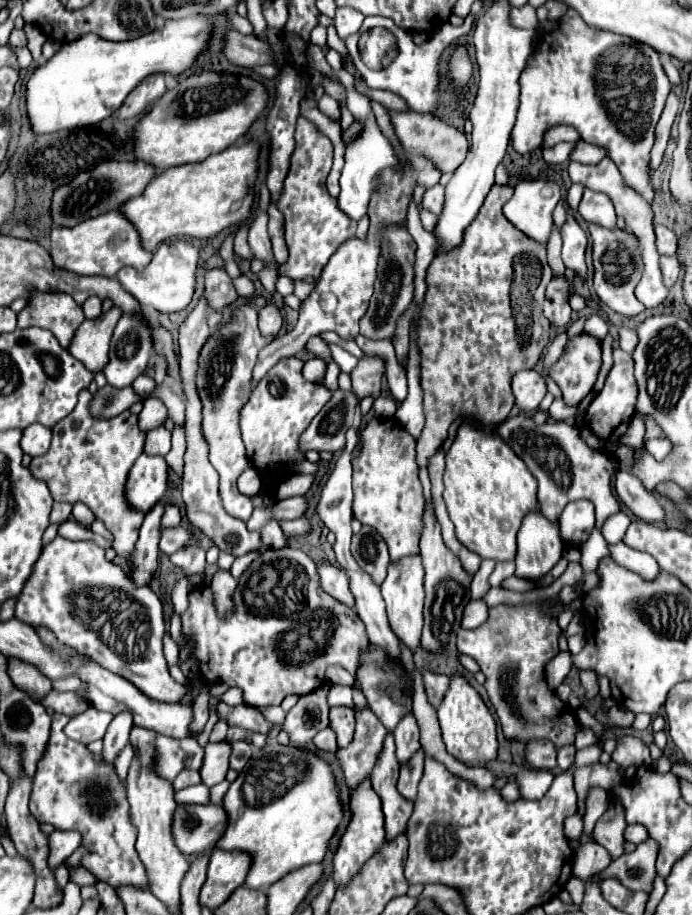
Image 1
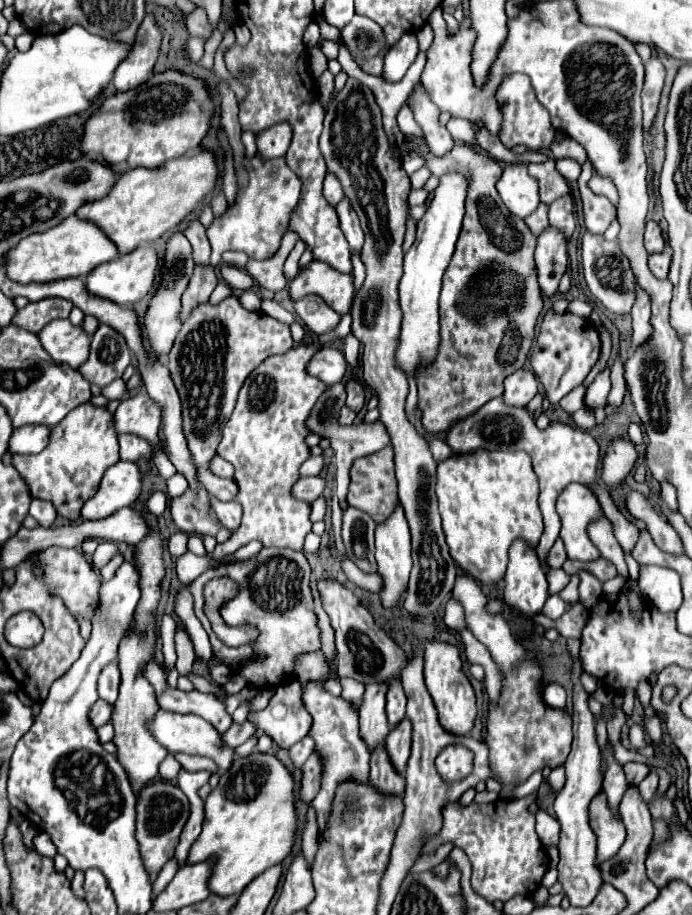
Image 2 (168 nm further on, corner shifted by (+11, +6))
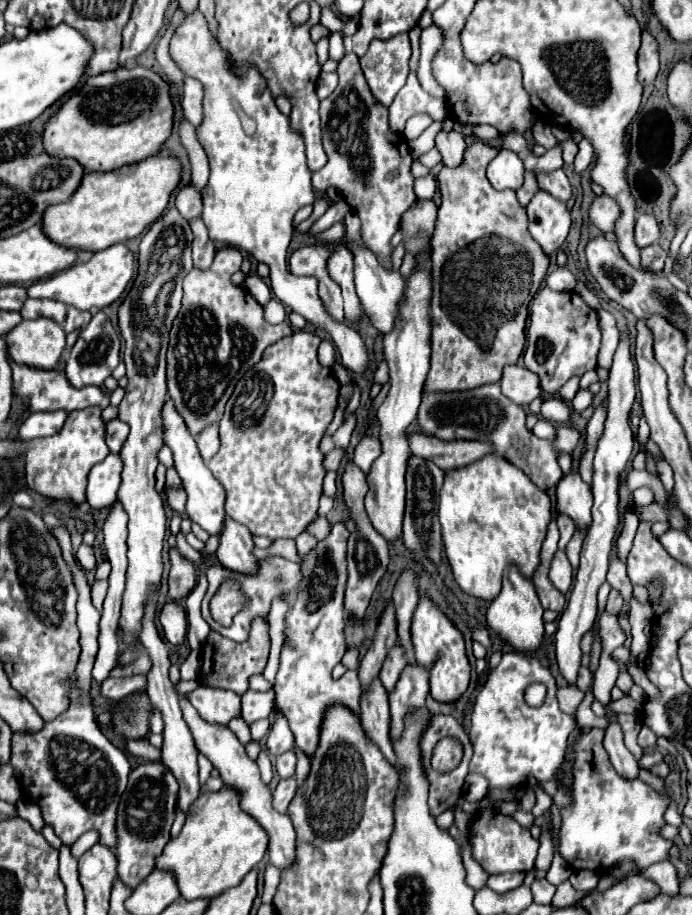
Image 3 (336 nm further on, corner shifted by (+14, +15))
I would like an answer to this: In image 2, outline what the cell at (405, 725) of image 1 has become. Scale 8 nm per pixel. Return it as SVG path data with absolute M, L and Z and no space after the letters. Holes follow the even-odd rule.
M393 679L389 685L385 711L387 711L387 719L391 727L395 727L401 719L405 719L405 693L403 693L399 679Z

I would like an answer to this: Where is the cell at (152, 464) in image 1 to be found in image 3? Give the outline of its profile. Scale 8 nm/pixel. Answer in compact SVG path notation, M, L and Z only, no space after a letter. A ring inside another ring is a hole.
M110 454L90 470L86 498L92 510L102 510L114 504L122 482L124 462L118 454Z

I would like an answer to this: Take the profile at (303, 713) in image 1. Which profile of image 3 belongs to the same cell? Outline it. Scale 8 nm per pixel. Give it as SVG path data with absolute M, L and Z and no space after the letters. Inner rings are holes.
M274 702L274 712L276 712L276 716L274 716L274 724L270 728L270 736L268 736L266 748L268 748L270 754L278 756L280 752L286 752L286 750L294 748L294 736L292 736L288 720L284 718L284 714L276 706L276 702Z

